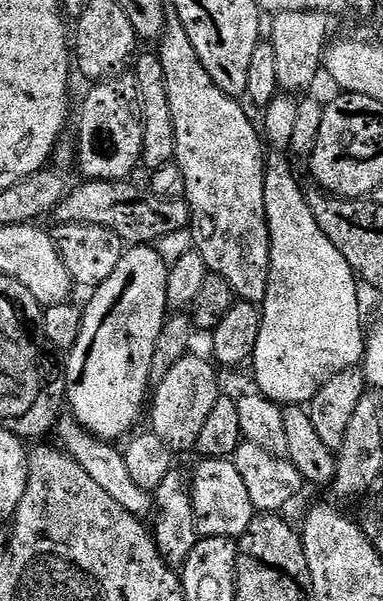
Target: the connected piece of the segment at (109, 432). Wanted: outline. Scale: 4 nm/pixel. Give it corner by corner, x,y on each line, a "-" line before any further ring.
153,245
148,246
130,246
125,251
120,260
120,264
116,264
116,272
112,272
112,276
108,276
108,280
104,280
104,284
100,284
93,291
94,294
90,298
90,303
85,303
84,313
82,315
82,323
80,324
80,336
76,339
76,344
68,351
67,362
64,362
66,372
66,400
65,405
68,407
69,413
82,425
90,434
95,434
97,438
103,440
115,440
114,438
122,438
134,425
138,422
138,417
143,417
144,407
148,402
148,391
152,386
152,356
156,352
156,340
160,340
160,332
162,325
168,317
168,307
166,305
166,297
168,296
168,272
169,265
160,255

